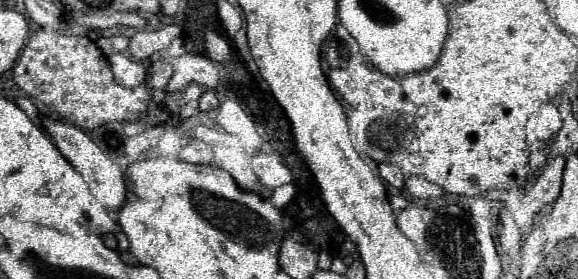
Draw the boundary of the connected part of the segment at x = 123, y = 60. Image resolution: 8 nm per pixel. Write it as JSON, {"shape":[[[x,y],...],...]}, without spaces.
{"shape":[[[113,53],[113,55],[109,55],[109,61],[111,61],[117,83],[121,83],[125,87],[137,87],[147,81],[147,69],[133,57],[129,57],[125,53]]]}

